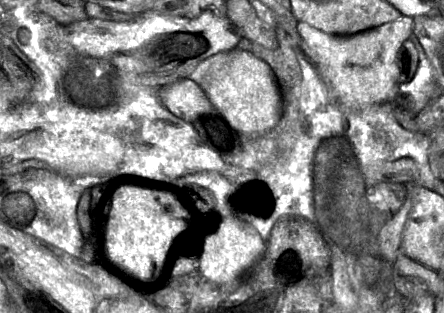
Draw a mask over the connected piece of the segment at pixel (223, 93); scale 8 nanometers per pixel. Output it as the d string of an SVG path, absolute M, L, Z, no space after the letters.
M235 48L231 51L228 64L214 74L207 75L200 85L217 109L241 135L262 135L272 130L280 121L283 114L283 101L277 79L271 67L249 52Z

